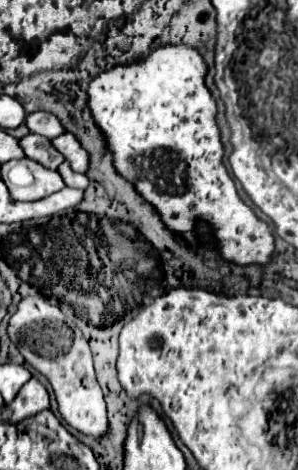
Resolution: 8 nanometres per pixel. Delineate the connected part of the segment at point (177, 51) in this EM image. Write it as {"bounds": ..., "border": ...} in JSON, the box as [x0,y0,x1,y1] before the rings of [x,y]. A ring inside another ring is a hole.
{"bounds":[88,45,274,267],"border":[[[166,45],[142,55],[136,63],[114,65],[112,69],[102,71],[88,85],[90,115],[106,139],[106,149],[112,153],[112,163],[118,175],[132,183],[136,193],[154,207],[168,231],[180,233],[188,245],[200,245],[196,239],[196,223],[202,219],[212,227],[216,239],[214,249],[224,261],[240,267],[268,267],[274,259],[272,227],[258,219],[238,197],[235,183],[222,163],[224,145],[216,123],[216,101],[204,83],[208,67],[204,59],[188,59],[192,57],[192,51],[196,49],[188,45]]]}

